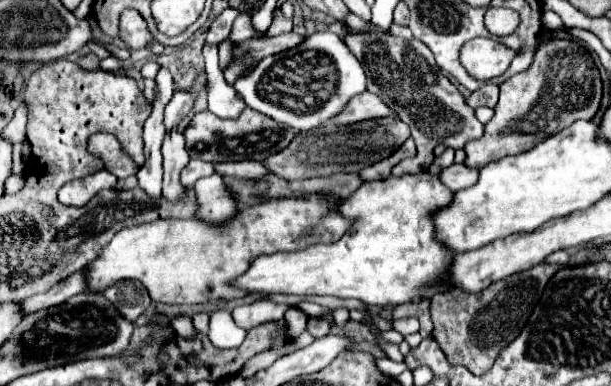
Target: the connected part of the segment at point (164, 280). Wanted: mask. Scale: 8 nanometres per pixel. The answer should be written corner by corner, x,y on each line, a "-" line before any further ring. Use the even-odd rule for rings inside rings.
325,196
281,198
245,208
243,214
225,226
211,226
201,220
155,220
149,224
119,230
111,242
101,246
97,258
85,268
87,292
103,294
119,280
141,280
155,302
195,306
209,298
243,298
243,290
231,286
259,254
279,250
301,250
315,242
337,242
351,222
331,212
-
303,232
309,232
305,238

